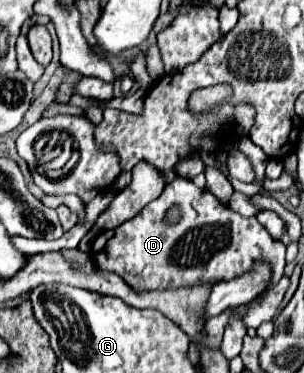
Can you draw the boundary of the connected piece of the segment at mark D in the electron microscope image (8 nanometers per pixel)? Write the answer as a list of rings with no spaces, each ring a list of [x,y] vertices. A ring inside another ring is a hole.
[[[177,177],[137,217],[103,231],[91,245],[91,257],[97,265],[117,265],[117,273],[135,291],[153,291],[191,287],[213,279],[235,279],[247,273],[259,259],[271,263],[273,283],[277,283],[285,267],[285,245],[275,243],[255,217],[241,217],[207,189],[199,189],[189,179]],[[171,207],[177,207],[181,213],[177,223],[165,221]]]

